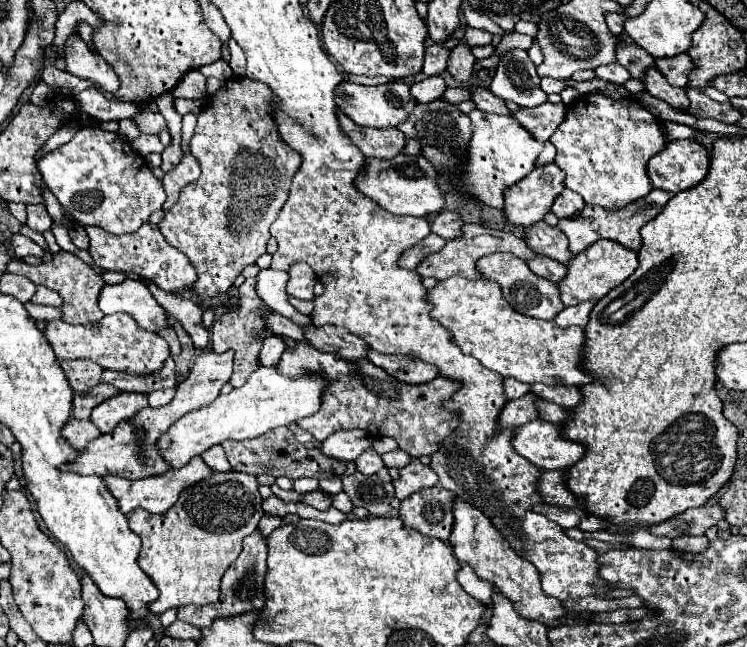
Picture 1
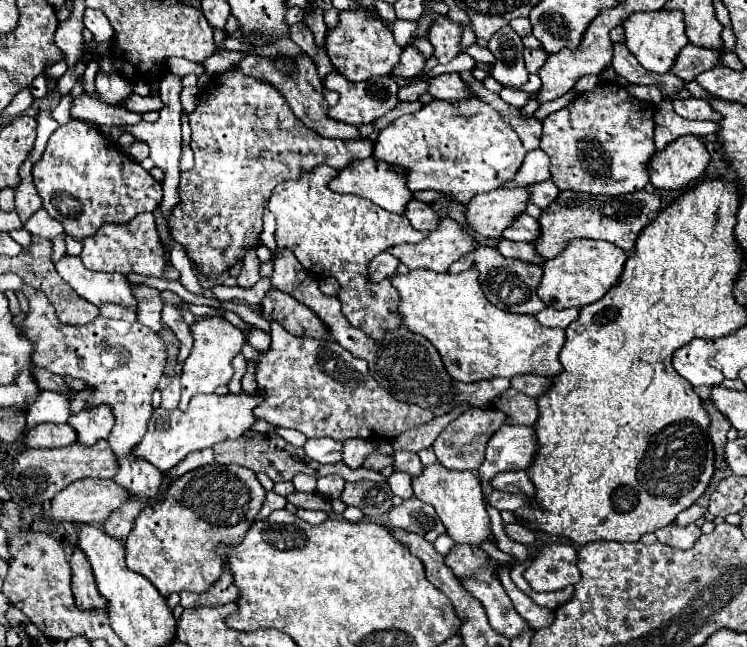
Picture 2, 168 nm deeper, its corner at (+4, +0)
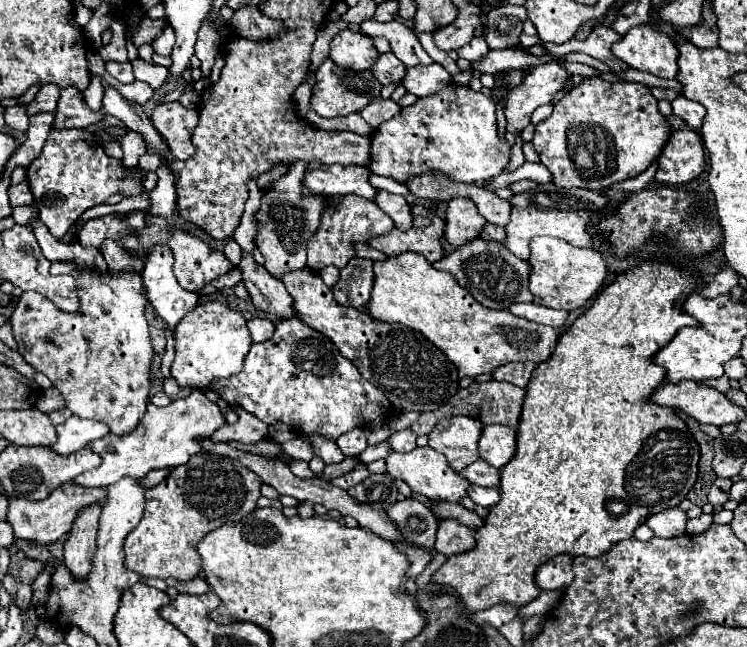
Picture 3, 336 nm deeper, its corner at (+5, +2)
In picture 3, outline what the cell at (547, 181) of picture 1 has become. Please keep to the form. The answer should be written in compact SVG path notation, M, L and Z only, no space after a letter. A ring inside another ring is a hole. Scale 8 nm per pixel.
M451 199L447 207L447 221L445 221L445 239L451 245L465 245L473 237L481 235L481 227L485 225L485 217L469 203L469 199Z

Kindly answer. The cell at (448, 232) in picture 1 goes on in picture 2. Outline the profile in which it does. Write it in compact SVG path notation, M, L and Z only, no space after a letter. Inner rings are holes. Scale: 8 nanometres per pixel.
M412 199L408 203L404 217L410 221L410 225L414 229L420 229L420 231L434 231L434 227L438 225L438 219L440 219L440 215L436 215L426 203L416 201L416 199Z

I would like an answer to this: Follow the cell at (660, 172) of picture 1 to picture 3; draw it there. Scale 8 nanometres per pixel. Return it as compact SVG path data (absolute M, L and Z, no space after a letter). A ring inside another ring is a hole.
M683 127L673 131L659 155L659 169L655 173L657 183L681 185L697 179L705 169L703 139L697 131Z

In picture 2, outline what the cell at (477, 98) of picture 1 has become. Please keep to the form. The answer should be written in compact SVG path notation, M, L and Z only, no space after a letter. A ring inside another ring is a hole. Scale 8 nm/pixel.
M444 73L438 77L428 79L428 93L434 99L462 99L462 97L472 97L464 81L460 79L458 73Z

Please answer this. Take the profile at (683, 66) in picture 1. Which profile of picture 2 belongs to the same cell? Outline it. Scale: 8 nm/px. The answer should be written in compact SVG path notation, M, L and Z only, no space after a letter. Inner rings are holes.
M688 43L680 51L670 73L678 75L684 81L692 81L698 77L698 73L702 73L706 69L714 69L720 55L722 55L722 51L718 51L718 49L706 49L706 47L698 47L698 45Z

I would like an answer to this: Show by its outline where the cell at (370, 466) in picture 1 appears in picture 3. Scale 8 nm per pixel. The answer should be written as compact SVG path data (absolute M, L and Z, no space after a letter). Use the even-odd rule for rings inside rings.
M353 429L347 435L341 435L337 439L337 445L347 457L357 457L367 447L367 439L365 439L363 429Z

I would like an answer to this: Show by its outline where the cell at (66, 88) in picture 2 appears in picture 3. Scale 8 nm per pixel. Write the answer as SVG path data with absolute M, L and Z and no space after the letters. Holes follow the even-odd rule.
M55 83L53 85L43 85L41 91L37 93L37 97L29 103L27 115L35 115L35 113L41 113L41 111L55 111L59 91L61 89Z

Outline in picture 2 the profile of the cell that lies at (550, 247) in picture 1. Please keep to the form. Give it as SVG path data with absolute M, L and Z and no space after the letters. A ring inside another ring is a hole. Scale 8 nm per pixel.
M520 213L514 217L512 225L506 227L506 231L502 233L502 237L512 239L512 241L534 241L534 237L538 237L538 221L526 213Z

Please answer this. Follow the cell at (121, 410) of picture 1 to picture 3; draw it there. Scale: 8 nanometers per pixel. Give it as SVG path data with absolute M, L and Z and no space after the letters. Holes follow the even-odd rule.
M71 415L65 423L57 425L57 443L51 445L57 453L75 453L79 449L89 447L89 443L109 435L109 427L101 421L93 419L81 419L77 415Z

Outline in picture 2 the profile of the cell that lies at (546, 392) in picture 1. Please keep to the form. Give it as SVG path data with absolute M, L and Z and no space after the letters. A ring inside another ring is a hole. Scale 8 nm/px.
M518 375L518 377L510 379L510 387L536 399L550 389L550 379L548 377L538 377L538 375Z

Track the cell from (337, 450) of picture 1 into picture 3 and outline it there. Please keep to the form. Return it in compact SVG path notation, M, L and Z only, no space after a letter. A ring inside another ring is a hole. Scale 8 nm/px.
M297 437L297 439L291 439L287 443L283 443L283 451L293 457L293 459L301 459L301 461L311 461L315 457L313 453L313 447L307 439L303 437Z

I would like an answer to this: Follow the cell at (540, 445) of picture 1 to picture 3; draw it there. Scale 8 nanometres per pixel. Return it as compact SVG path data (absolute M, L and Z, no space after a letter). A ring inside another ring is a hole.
M505 425L483 427L479 439L479 455L493 467L505 467L517 451L517 431Z

